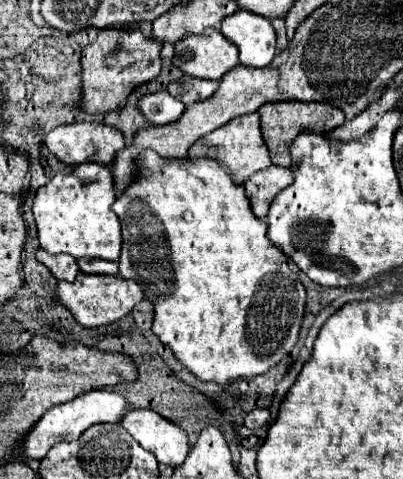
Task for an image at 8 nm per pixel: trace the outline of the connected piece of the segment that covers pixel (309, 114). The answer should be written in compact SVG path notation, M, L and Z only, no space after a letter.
M300 101L266 103L264 107L258 109L258 113L260 113L262 135L264 135L264 141L268 145L272 163L280 165L280 167L288 167L292 163L290 161L290 143L300 131L310 129L310 131L322 131L324 133L324 131L336 129L336 127L340 127L344 123L344 113L330 107L328 103L300 103Z

